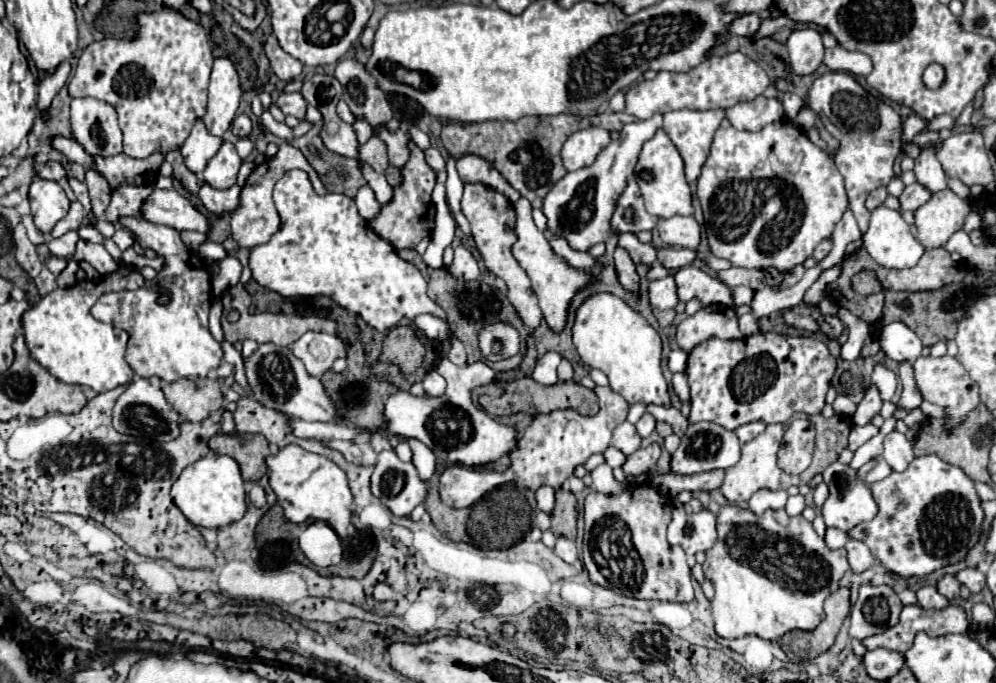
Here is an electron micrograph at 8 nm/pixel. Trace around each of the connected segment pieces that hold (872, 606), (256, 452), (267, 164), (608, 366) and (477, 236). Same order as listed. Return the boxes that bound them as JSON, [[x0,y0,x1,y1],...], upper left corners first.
[[850,585,902,639],[208,433,270,481],[232,143,326,249],[572,293,670,407],[462,183,542,331]]

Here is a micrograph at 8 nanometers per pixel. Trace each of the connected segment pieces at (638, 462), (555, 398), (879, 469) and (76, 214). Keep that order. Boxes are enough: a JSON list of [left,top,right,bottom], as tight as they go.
[[622,443,660,475],[478,377,598,417],[866,457,892,483],[50,201,84,237]]

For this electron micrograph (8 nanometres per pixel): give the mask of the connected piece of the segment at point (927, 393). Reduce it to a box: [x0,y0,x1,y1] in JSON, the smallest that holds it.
[914,357,980,429]

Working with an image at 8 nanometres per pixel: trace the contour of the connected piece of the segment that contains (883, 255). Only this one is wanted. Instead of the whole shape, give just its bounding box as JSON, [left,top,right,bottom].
[862,207,924,269]

